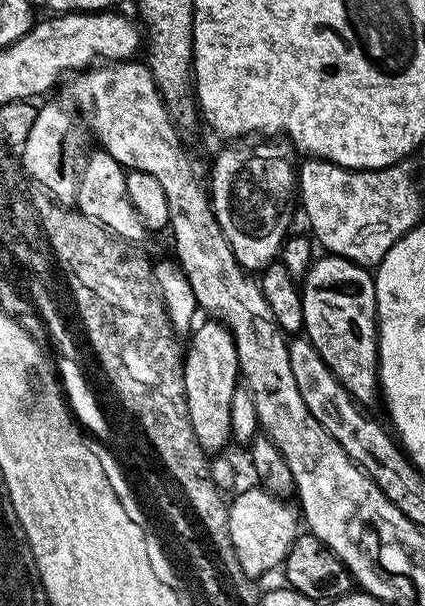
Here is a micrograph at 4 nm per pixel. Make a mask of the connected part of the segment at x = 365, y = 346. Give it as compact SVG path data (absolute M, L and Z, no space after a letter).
M326 253L310 265L300 283L303 300L304 337L315 344L315 352L335 372L339 384L362 407L378 405L379 402L379 367L377 364L377 279L366 267L358 262L340 258L338 254Z

